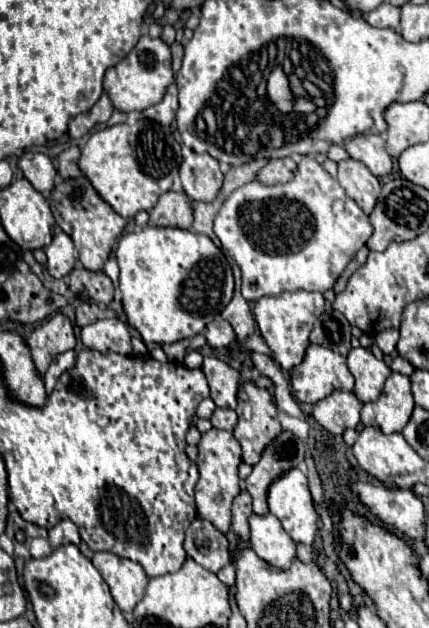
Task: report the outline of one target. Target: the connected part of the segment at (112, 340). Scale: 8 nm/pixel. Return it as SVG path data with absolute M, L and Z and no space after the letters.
M103 319L93 325L87 325L81 329L81 341L85 347L95 349L99 353L119 353L119 355L131 355L132 345L129 337L129 329L123 321L115 319Z

